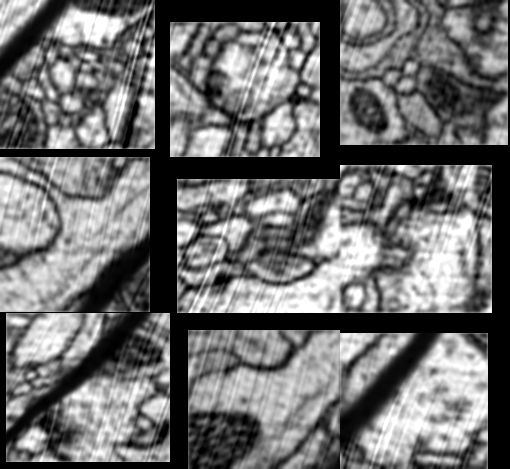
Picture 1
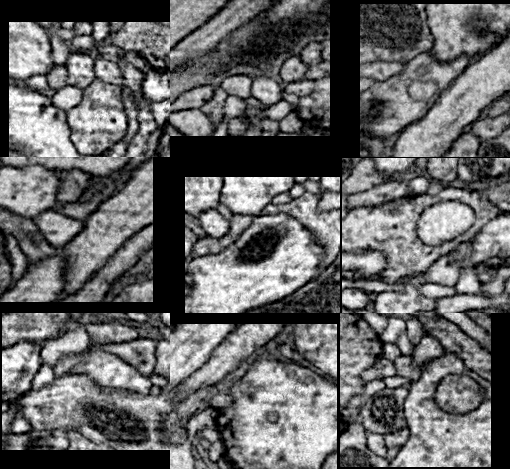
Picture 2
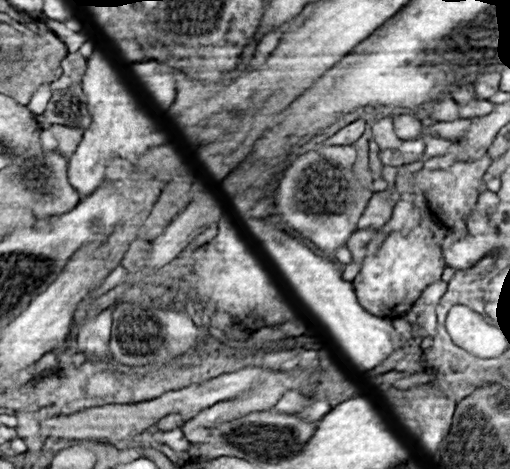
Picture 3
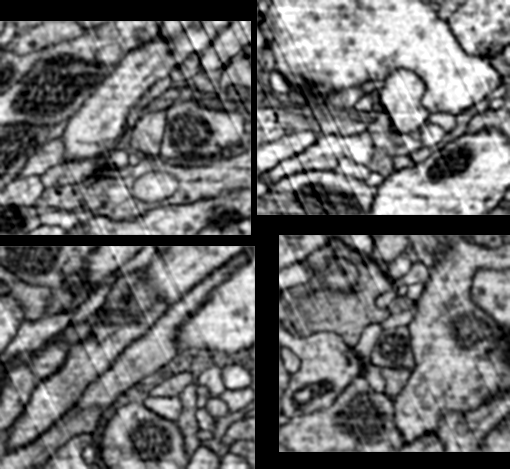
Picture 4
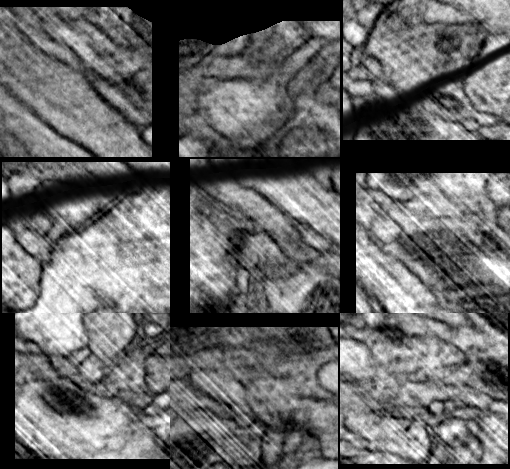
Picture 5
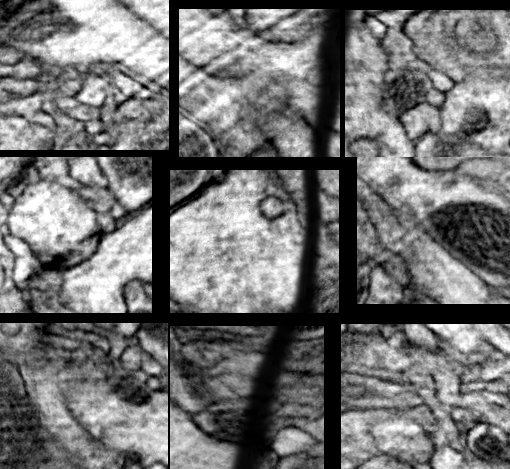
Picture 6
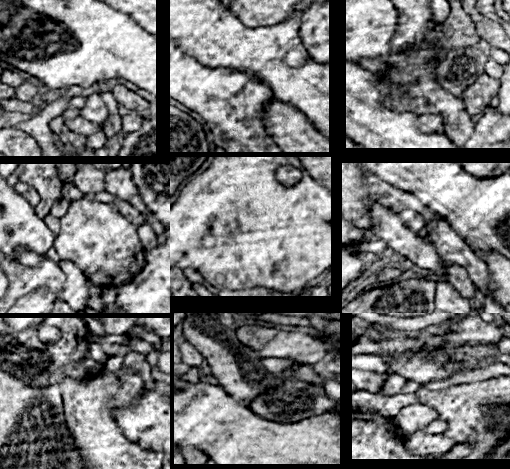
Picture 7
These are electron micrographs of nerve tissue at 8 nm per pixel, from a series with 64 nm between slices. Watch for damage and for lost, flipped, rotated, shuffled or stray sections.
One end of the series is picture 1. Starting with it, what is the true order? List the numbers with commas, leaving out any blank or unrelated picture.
1, 7, 6, 3, 4, 5, 2

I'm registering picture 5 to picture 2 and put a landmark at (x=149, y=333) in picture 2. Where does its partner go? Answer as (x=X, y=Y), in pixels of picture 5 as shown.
(x=147, y=348)

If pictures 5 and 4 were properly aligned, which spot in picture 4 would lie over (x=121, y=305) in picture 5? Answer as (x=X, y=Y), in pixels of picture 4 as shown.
(x=376, y=65)

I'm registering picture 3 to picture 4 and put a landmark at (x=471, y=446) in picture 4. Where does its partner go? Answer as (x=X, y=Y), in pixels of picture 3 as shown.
(x=145, y=203)

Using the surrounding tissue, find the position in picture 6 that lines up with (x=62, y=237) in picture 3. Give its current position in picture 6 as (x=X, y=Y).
(x=424, y=193)

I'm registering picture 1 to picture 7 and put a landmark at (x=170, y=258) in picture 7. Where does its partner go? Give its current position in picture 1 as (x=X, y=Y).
(x=174, y=119)

